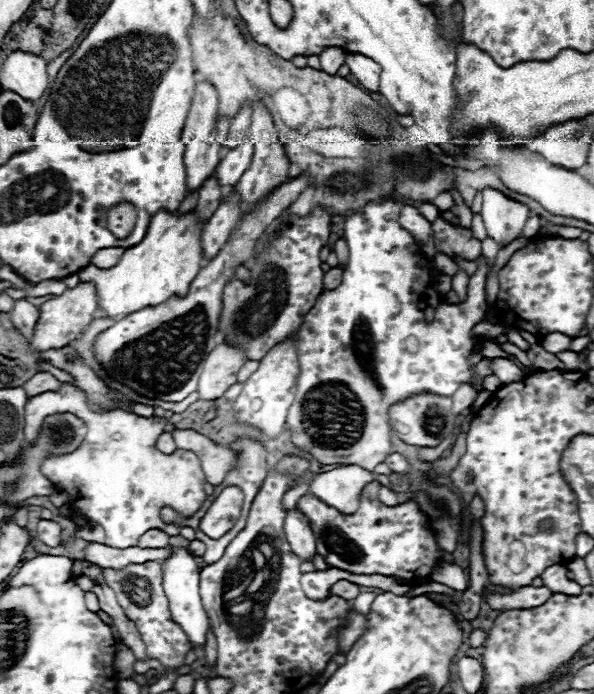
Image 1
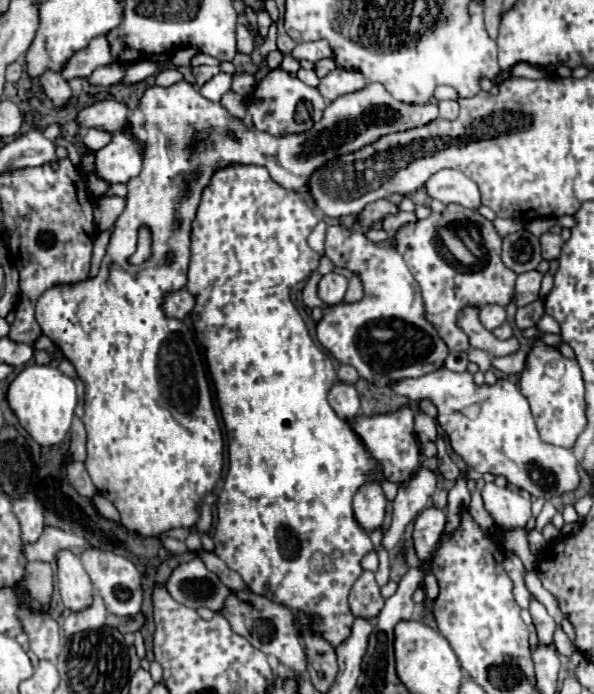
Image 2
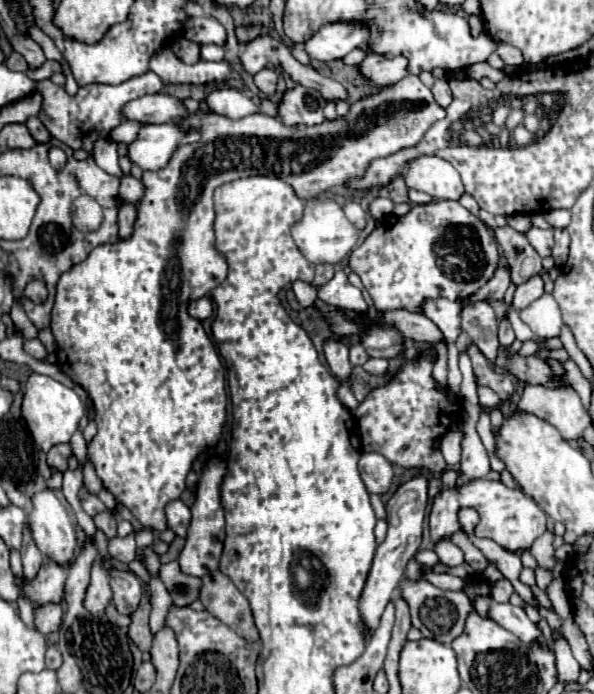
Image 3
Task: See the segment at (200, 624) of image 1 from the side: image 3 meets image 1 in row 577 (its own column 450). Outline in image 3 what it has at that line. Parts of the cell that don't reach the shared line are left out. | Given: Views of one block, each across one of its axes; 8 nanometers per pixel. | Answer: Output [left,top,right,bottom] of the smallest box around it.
[402,156,464,200]

